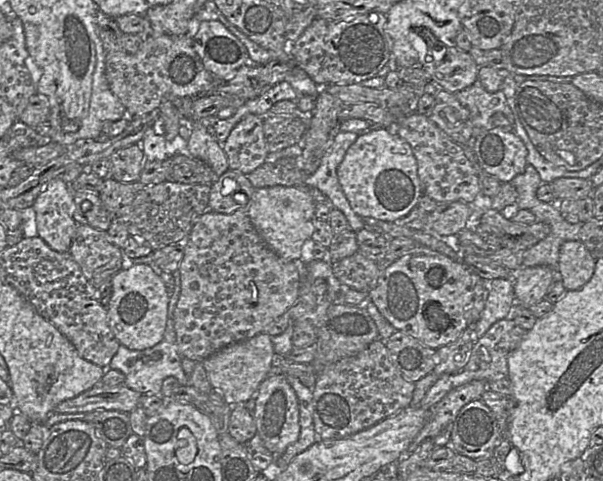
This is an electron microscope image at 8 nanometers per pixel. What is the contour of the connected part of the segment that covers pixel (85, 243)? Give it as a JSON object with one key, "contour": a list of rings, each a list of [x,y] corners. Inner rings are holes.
{"contour":[[[78,224],[69,252],[95,288],[122,269],[122,250],[110,241],[107,231],[94,229],[89,225]]]}

